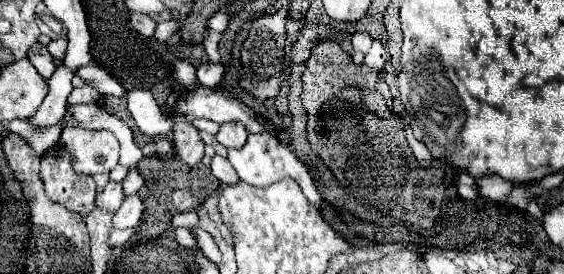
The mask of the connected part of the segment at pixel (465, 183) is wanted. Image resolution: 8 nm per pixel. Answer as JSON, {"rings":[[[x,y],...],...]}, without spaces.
{"rings":[[[460,174],[460,176],[458,176],[458,192],[460,192],[462,198],[466,198],[466,200],[474,200],[476,194],[478,194],[478,190],[476,190],[476,182],[474,182],[470,176]]]}

